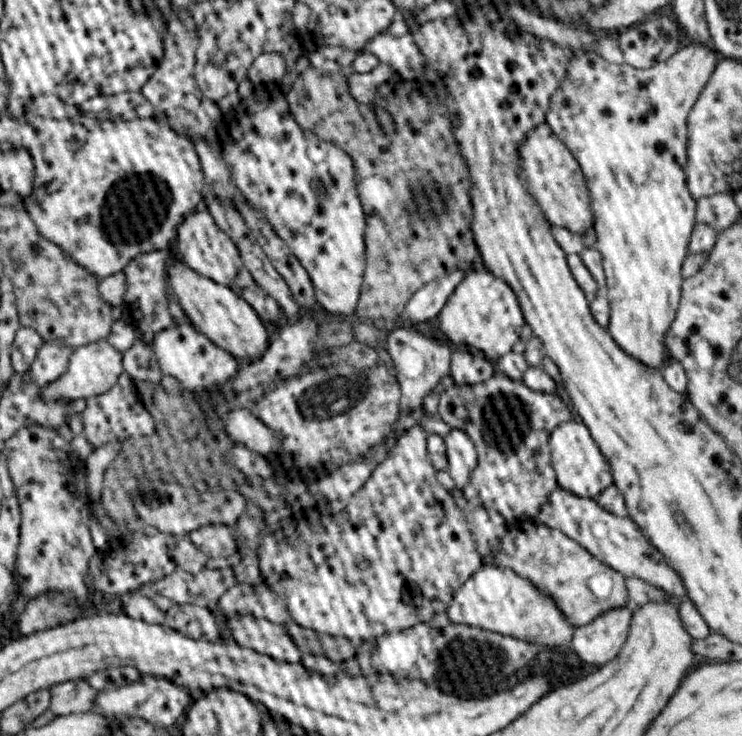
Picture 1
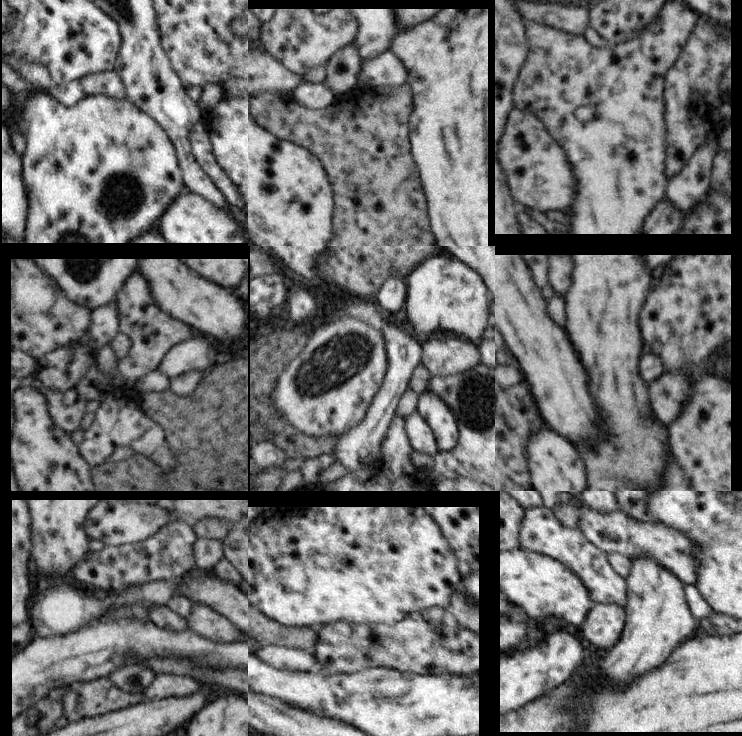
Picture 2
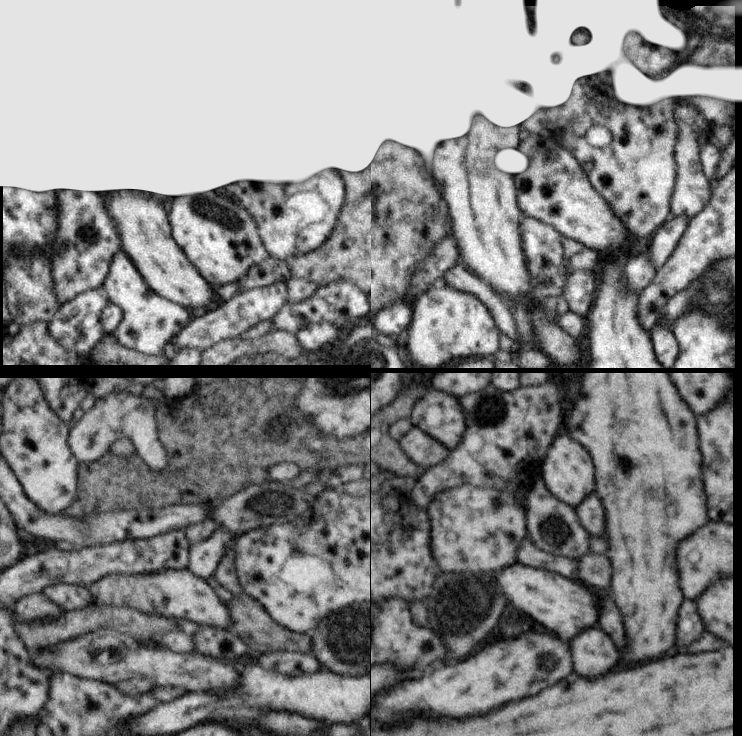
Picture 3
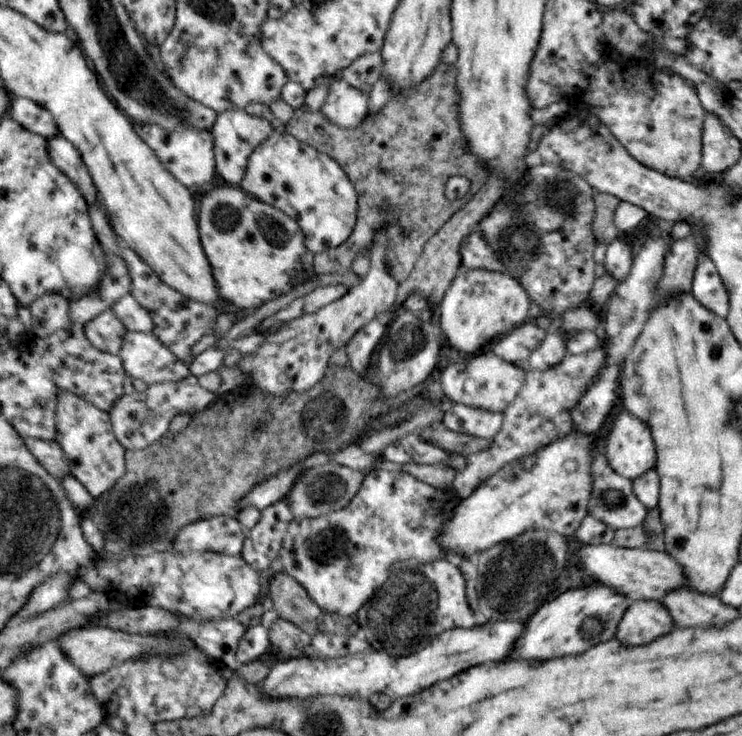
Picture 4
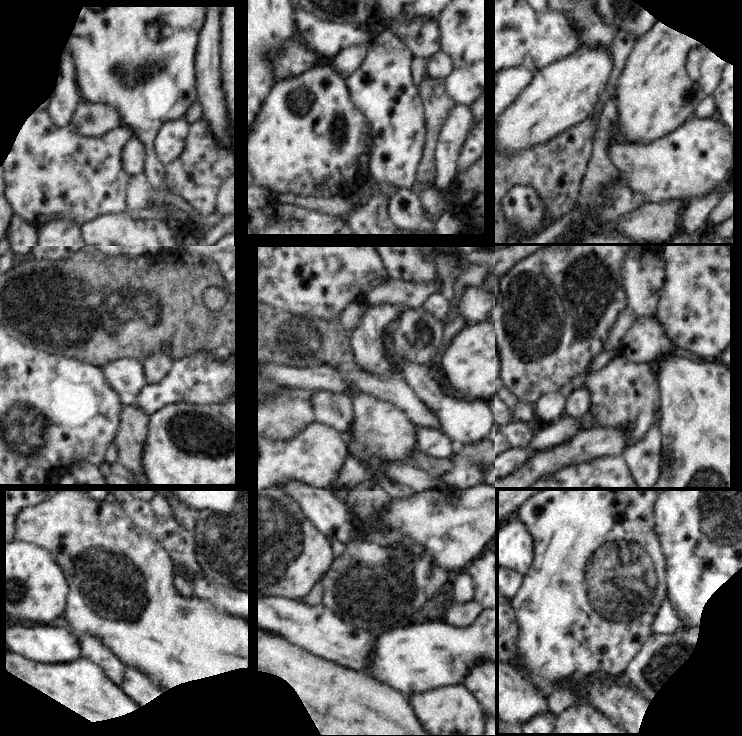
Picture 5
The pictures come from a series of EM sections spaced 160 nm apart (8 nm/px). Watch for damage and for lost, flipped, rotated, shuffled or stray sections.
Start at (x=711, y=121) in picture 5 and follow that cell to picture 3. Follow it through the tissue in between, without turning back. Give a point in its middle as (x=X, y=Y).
(x=636, y=174)

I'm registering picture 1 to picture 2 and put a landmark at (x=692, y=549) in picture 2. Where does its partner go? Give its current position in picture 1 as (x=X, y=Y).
(x=707, y=567)

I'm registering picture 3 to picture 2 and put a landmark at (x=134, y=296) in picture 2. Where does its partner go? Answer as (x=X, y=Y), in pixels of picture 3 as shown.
(x=123, y=270)

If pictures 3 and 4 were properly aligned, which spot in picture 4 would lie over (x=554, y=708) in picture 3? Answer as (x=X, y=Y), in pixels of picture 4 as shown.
(x=596, y=672)

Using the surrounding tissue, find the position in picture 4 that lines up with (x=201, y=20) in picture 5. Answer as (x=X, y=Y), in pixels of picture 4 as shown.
(x=83, y=190)

